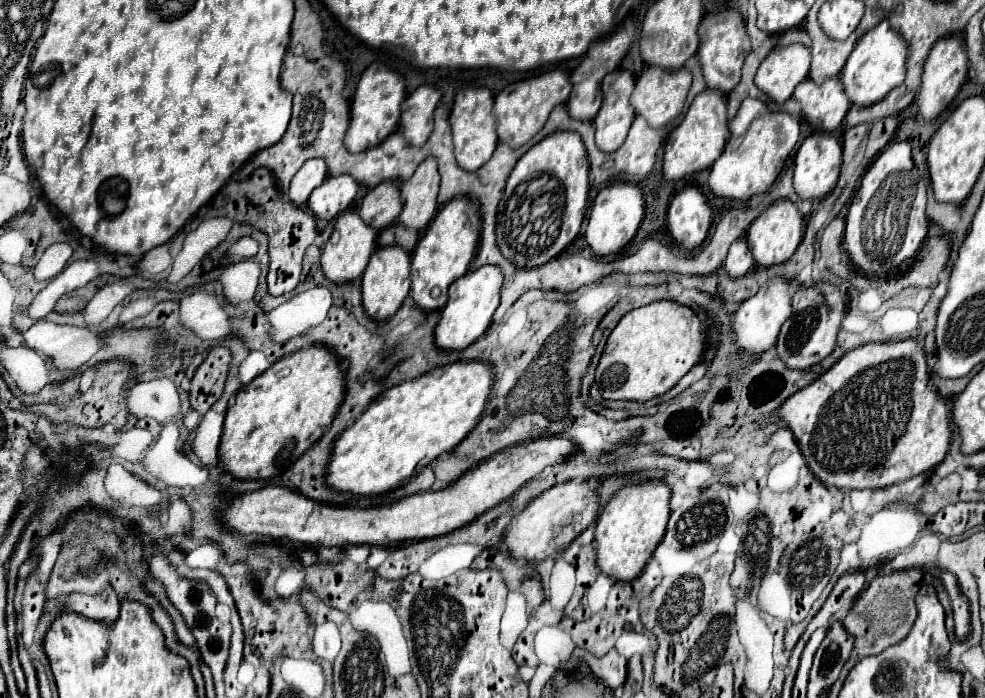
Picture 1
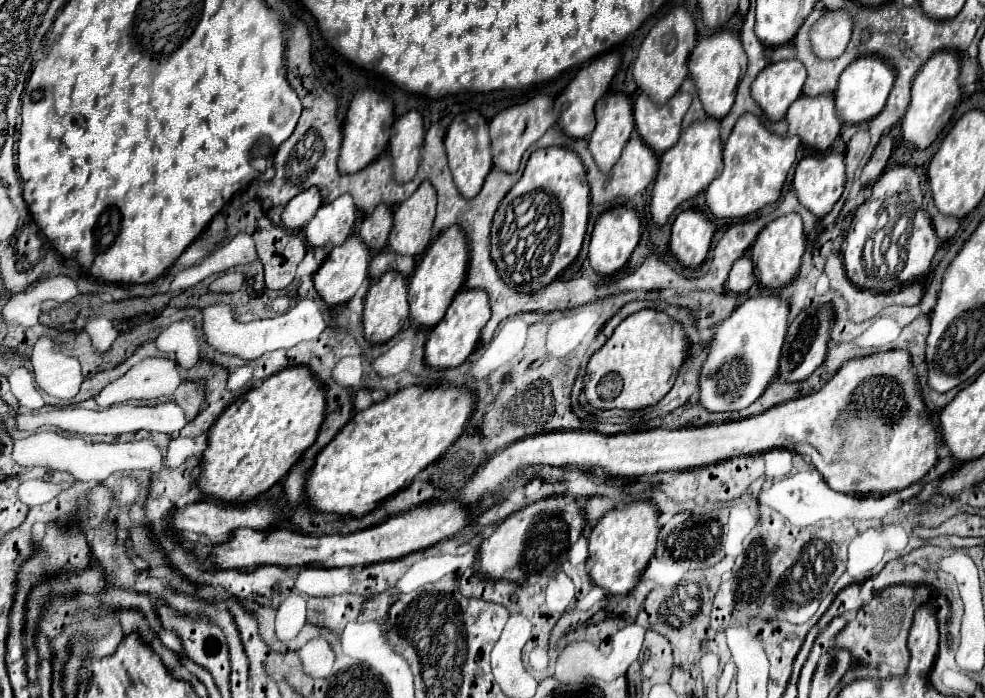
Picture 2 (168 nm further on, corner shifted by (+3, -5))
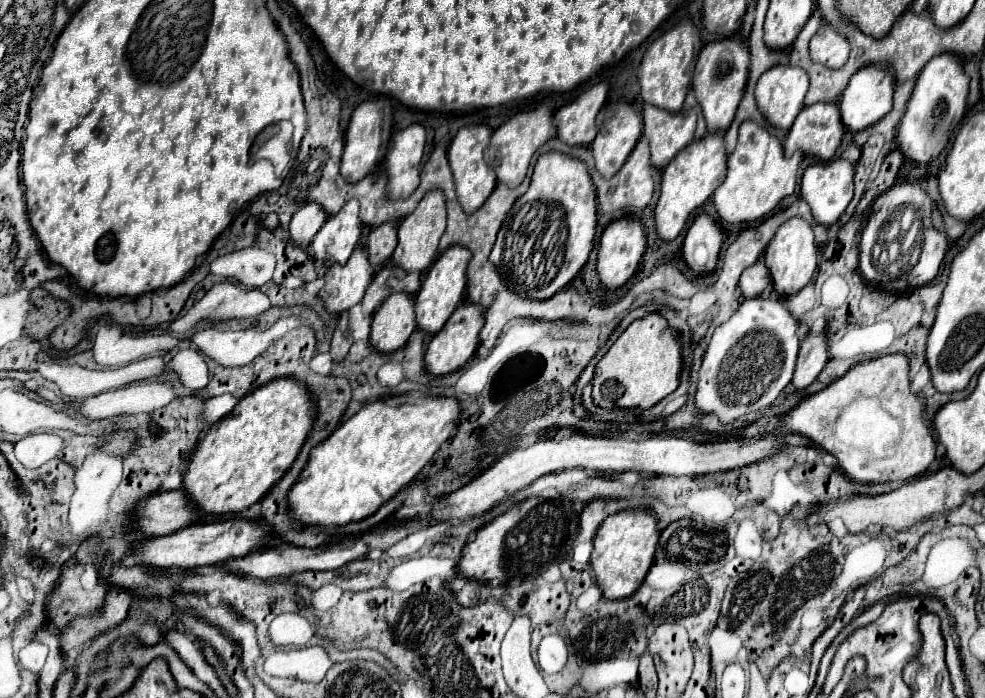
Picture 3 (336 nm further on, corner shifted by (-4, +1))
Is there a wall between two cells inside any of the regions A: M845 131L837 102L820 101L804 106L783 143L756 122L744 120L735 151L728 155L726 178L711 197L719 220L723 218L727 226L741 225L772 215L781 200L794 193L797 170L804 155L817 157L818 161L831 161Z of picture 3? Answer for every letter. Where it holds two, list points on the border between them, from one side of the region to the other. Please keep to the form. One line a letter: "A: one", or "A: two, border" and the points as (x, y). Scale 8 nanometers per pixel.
A: two, border (783, 143), (783, 153), (786, 156), (791, 155), (796, 150), (803, 155)

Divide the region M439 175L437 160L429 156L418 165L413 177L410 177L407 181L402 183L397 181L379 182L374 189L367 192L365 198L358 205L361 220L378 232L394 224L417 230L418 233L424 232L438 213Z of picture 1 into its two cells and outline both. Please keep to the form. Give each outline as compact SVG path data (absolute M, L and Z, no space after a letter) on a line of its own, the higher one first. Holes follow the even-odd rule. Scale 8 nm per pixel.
M429 156L418 165L413 177L400 184L402 209L396 224L424 232L438 213L439 175L437 160Z
M397 181L379 182L358 205L361 220L374 231L381 232L396 224L402 209L400 184Z

